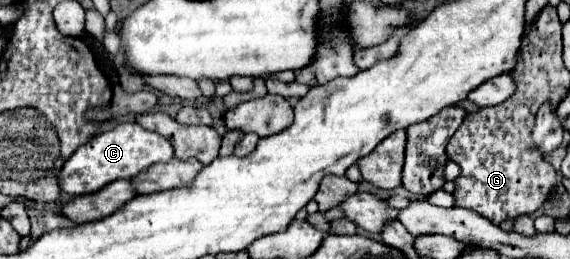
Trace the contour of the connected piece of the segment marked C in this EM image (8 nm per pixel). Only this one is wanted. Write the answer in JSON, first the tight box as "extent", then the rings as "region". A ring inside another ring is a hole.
{"extent":[58,122,174,196],"region":[[[122,122],[116,128],[96,134],[90,138],[86,144],[82,144],[62,166],[58,174],[58,186],[62,192],[70,196],[80,196],[80,194],[90,194],[106,184],[120,180],[120,178],[132,178],[140,170],[146,170],[148,166],[156,162],[166,162],[174,156],[172,144],[162,138],[156,132],[144,130],[136,122]]]}

